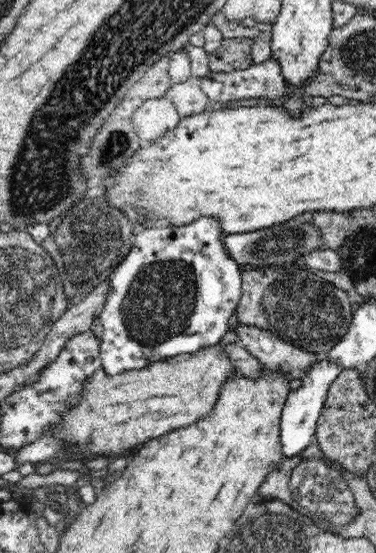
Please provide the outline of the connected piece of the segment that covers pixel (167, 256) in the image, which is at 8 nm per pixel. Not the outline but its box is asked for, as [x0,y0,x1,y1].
[100,217,241,375]

